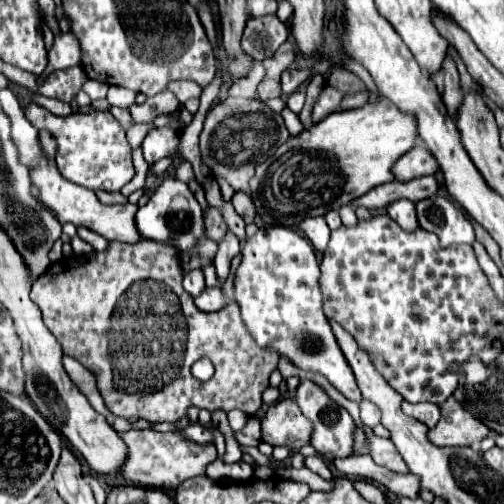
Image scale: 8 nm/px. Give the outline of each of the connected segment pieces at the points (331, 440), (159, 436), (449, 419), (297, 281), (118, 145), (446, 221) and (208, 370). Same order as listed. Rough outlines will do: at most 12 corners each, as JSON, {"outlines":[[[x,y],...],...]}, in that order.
{"outlines":[[[314,381],[292,399],[314,425],[318,453],[350,457],[354,421]],[[130,429],[126,483],[176,489],[202,475],[216,447],[180,433]],[[450,397],[428,437],[434,445],[478,445],[490,429]],[[260,227],[234,275],[258,347],[360,401],[306,237]],[[26,107],[54,137],[64,179],[120,191],[134,177],[124,129],[108,111],[58,117]],[[452,199],[416,203],[420,227],[440,243],[472,245],[474,227]],[[208,358],[192,366],[192,374],[200,381],[207,381],[214,374]]]}

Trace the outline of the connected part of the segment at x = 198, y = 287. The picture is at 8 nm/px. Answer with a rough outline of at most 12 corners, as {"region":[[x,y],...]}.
{"region":[[200,269],[184,273],[182,285],[192,297],[204,289]]}

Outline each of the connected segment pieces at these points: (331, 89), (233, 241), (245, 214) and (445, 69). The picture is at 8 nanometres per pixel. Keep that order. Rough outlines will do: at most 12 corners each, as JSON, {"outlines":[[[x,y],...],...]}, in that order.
{"outlines":[[[324,85],[316,99],[310,119],[322,121],[340,109],[344,91]],[[228,233],[218,243],[214,259],[220,289],[230,275],[230,259],[240,251],[240,241]],[[236,193],[232,205],[236,213],[254,223],[256,207],[250,195]],[[452,55],[430,75],[438,93],[456,113],[460,105],[460,75]]]}

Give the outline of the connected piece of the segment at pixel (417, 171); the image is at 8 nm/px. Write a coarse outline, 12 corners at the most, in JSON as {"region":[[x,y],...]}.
{"region":[[424,145],[412,147],[396,161],[402,181],[432,175],[436,157]]}

